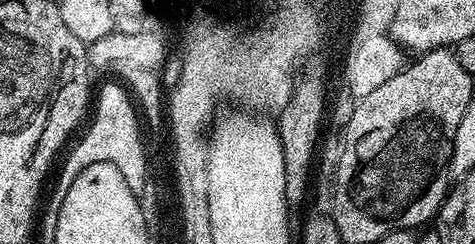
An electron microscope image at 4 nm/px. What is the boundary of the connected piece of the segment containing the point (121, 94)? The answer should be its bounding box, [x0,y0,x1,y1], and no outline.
[55,84,146,202]

